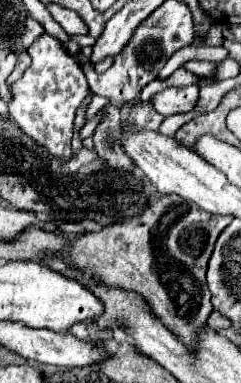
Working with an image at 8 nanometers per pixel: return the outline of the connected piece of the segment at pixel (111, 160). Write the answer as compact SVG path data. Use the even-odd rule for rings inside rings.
M110 104L104 110L108 114L94 132L94 148L96 148L98 156L104 158L110 168L114 168L118 172L134 172L136 166L124 154L122 144L120 144L120 136L122 136L122 132L120 132L120 128L122 128L120 110L110 106Z

